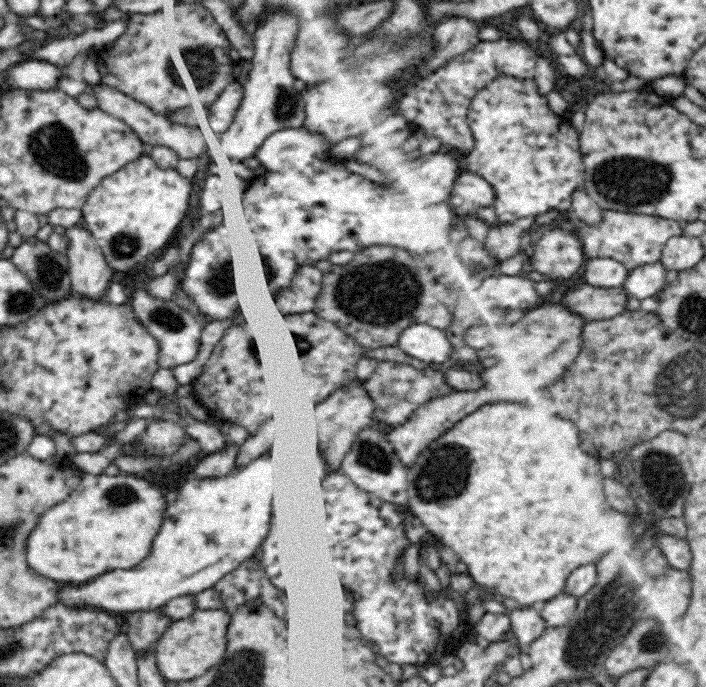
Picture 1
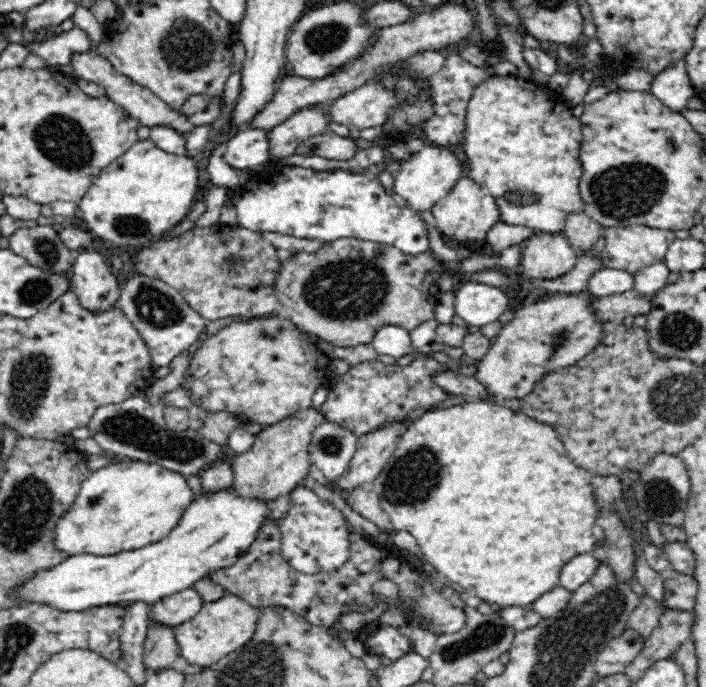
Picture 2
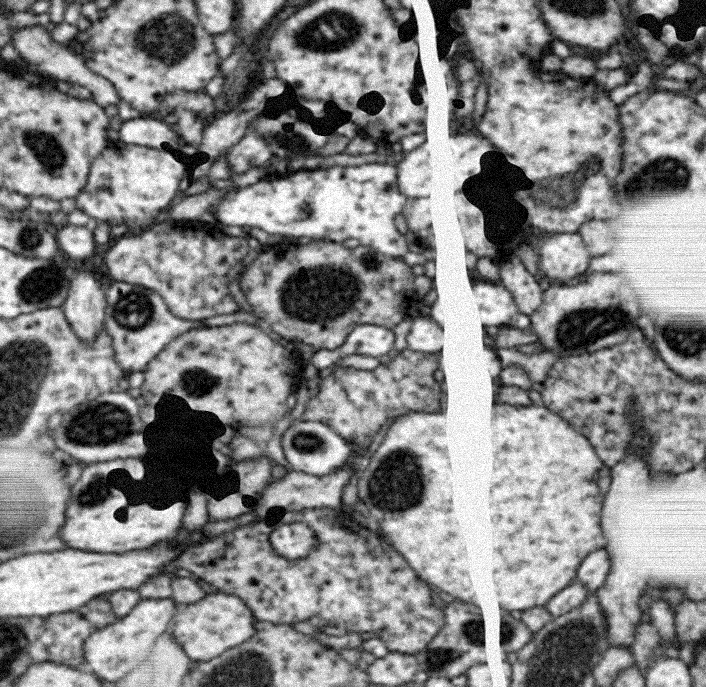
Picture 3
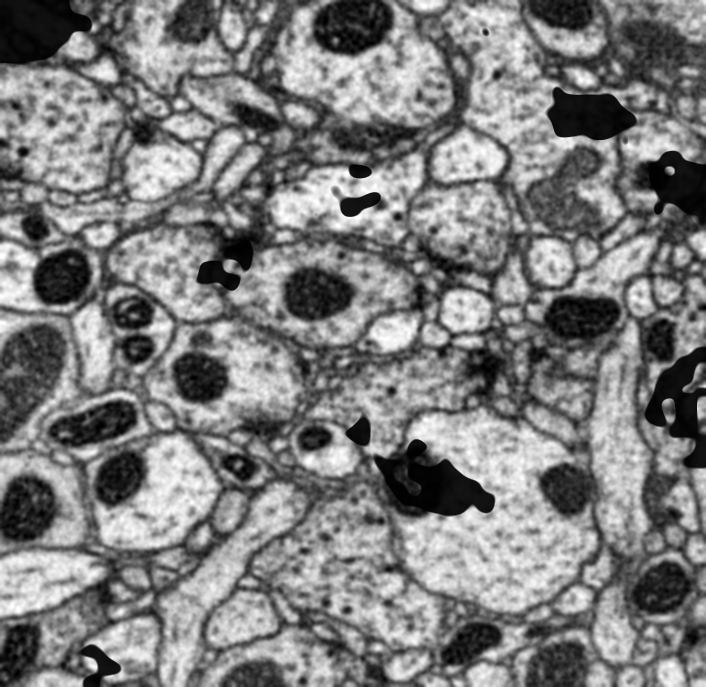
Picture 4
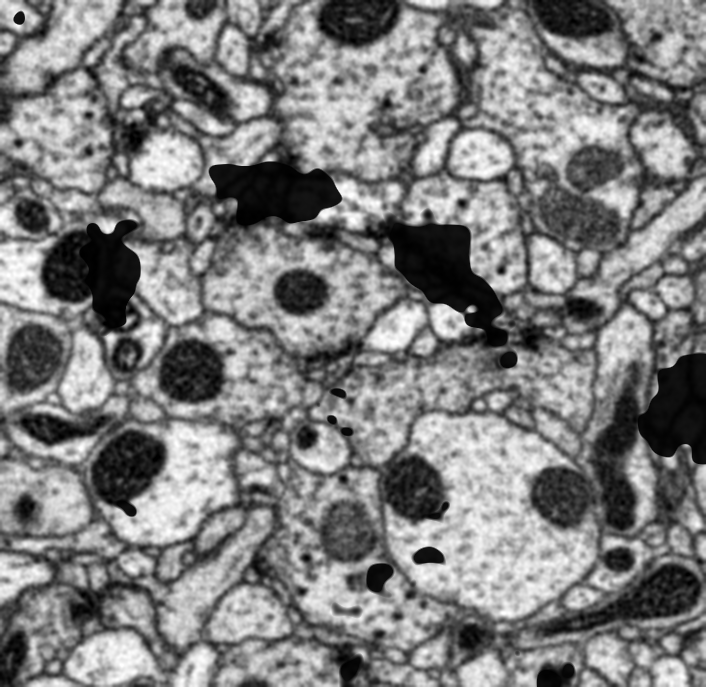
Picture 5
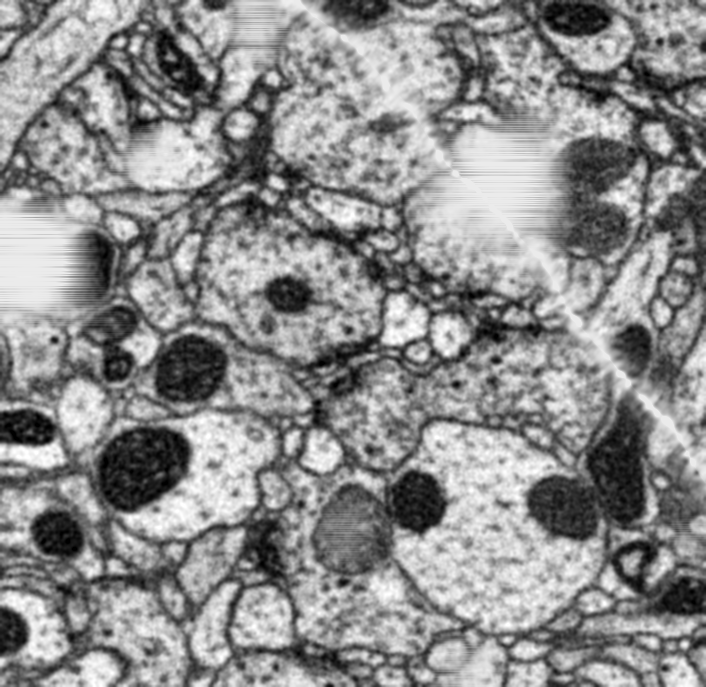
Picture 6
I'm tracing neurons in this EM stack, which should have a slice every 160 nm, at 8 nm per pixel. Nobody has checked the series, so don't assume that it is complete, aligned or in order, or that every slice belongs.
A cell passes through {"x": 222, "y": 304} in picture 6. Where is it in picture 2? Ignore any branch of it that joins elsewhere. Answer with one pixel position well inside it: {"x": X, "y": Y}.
{"x": 350, "y": 289}

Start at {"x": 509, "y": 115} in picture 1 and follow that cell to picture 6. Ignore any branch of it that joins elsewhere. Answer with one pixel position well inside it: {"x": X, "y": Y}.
{"x": 590, "y": 175}

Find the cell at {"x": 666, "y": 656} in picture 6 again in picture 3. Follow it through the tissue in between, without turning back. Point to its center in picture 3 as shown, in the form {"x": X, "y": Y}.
{"x": 669, "y": 683}

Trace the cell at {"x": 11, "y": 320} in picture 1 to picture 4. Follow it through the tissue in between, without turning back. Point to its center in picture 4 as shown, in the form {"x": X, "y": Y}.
{"x": 57, "y": 279}

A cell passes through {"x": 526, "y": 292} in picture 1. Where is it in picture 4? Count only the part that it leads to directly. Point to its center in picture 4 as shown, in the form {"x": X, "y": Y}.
{"x": 463, "y": 312}

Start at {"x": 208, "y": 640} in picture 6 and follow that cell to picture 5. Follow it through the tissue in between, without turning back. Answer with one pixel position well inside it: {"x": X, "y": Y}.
{"x": 190, "y": 681}

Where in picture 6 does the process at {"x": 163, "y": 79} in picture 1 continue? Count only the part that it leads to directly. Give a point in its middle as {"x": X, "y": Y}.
{"x": 208, "y": 12}

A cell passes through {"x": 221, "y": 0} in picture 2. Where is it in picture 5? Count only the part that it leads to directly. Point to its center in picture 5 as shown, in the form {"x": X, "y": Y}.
{"x": 233, "y": 50}

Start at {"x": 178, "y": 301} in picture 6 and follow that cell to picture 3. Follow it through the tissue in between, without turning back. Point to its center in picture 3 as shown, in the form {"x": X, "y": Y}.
{"x": 190, "y": 264}

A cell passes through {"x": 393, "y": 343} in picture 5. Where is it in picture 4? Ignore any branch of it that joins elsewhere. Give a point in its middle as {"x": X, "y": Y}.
{"x": 392, "y": 333}

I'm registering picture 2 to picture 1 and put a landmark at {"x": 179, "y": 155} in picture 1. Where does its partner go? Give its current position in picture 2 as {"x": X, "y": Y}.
{"x": 180, "y": 148}

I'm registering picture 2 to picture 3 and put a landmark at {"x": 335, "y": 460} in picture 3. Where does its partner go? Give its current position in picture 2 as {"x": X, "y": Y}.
{"x": 353, "y": 458}

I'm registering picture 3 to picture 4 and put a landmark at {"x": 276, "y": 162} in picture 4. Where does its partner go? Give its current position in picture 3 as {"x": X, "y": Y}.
{"x": 264, "y": 164}

